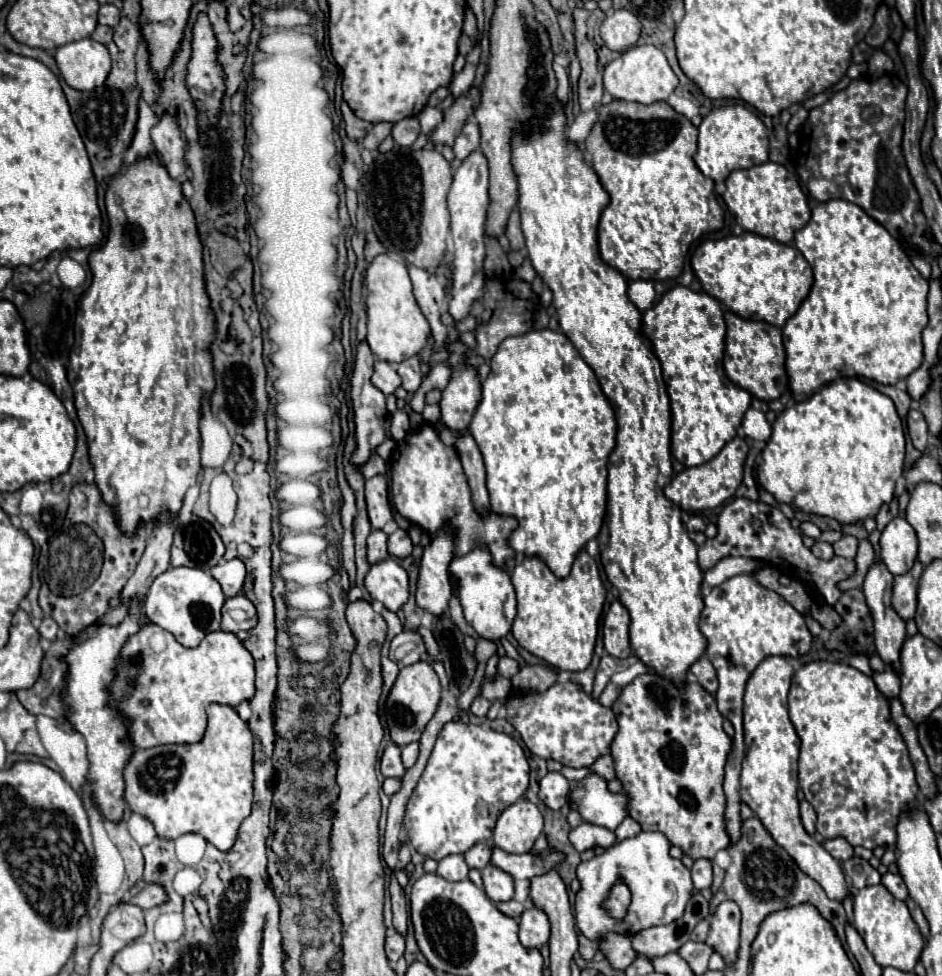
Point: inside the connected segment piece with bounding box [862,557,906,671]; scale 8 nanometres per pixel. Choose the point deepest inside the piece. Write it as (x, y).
(889, 630)

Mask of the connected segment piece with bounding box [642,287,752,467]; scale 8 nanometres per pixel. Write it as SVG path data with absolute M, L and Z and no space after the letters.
M674 287L656 307L650 307L642 315L642 333L662 365L670 397L672 455L686 467L702 465L736 437L752 399L752 395L734 385L722 369L724 309L706 293L696 293L688 287Z

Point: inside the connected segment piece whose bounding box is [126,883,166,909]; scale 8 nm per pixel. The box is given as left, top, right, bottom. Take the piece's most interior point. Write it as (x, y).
(150, 896)

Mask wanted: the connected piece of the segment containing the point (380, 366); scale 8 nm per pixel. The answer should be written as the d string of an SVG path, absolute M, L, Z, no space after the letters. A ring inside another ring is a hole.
M376 361L374 363L374 375L372 375L372 385L378 387L384 395L390 395L400 387L400 375L396 373L394 365L386 361Z

